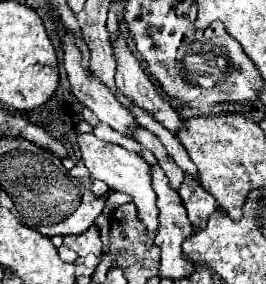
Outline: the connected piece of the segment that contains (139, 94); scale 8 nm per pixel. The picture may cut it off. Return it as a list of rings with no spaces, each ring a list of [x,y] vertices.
[[[120,35],[116,41],[112,41],[112,49],[116,55],[116,87],[122,95],[126,95],[136,107],[142,107],[144,111],[150,111],[150,115],[154,119],[158,119],[158,123],[162,123],[170,133],[178,133],[184,123],[178,117],[176,109],[170,105],[168,99],[164,99],[154,83],[148,79],[148,75],[144,73],[140,61],[132,55],[132,51],[128,49],[128,43],[124,41],[124,37]]]

